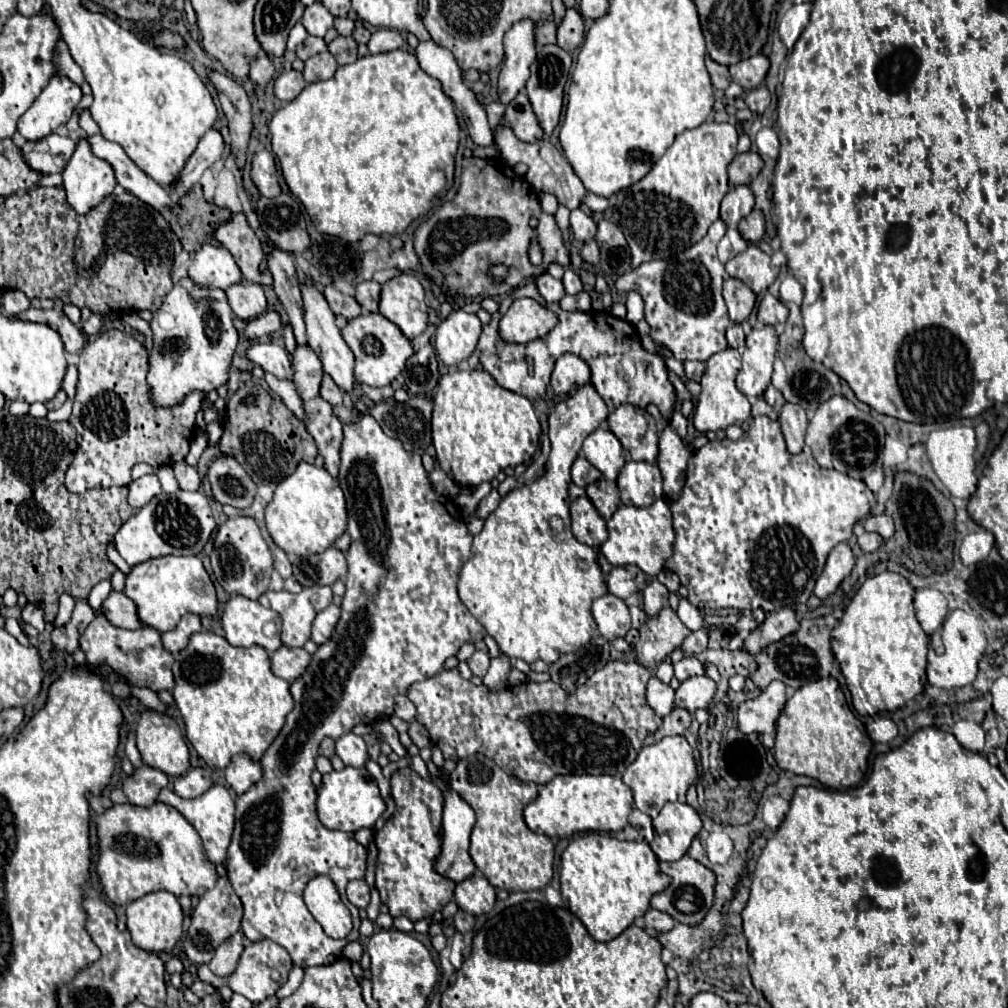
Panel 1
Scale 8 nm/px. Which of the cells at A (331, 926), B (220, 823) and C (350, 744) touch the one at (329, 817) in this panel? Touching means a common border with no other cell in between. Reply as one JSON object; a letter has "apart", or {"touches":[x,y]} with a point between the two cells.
{"A":"apart","B":"apart","C":{"touches":[354,766]}}

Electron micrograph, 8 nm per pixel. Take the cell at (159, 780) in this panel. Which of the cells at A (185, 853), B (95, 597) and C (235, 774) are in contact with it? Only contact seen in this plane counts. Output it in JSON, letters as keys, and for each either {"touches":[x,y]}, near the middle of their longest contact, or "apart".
{"A":{"touches":[141,805]},"B":"apart","C":"apart"}

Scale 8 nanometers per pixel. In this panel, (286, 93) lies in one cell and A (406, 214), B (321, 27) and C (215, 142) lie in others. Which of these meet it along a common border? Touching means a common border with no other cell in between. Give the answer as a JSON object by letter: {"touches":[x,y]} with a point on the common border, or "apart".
{"A":{"touches":[295,97]},"B":"apart","C":"apart"}

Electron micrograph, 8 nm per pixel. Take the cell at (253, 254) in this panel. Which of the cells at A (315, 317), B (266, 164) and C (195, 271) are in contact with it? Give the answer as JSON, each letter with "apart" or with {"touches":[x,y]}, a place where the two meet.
{"A":"apart","B":"apart","C":{"touches":[234,260]}}

